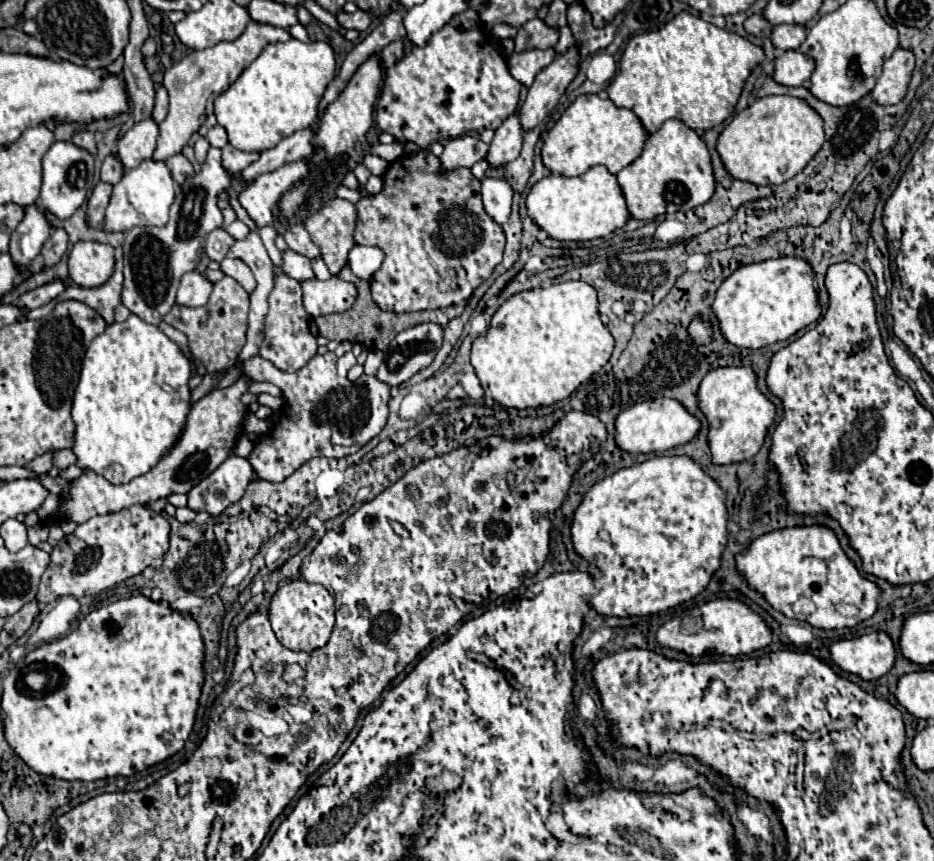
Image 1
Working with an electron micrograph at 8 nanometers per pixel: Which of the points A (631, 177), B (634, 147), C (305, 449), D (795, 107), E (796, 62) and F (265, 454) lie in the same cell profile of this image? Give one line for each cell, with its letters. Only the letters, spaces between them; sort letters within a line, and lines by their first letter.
A
B
C F
D
E

